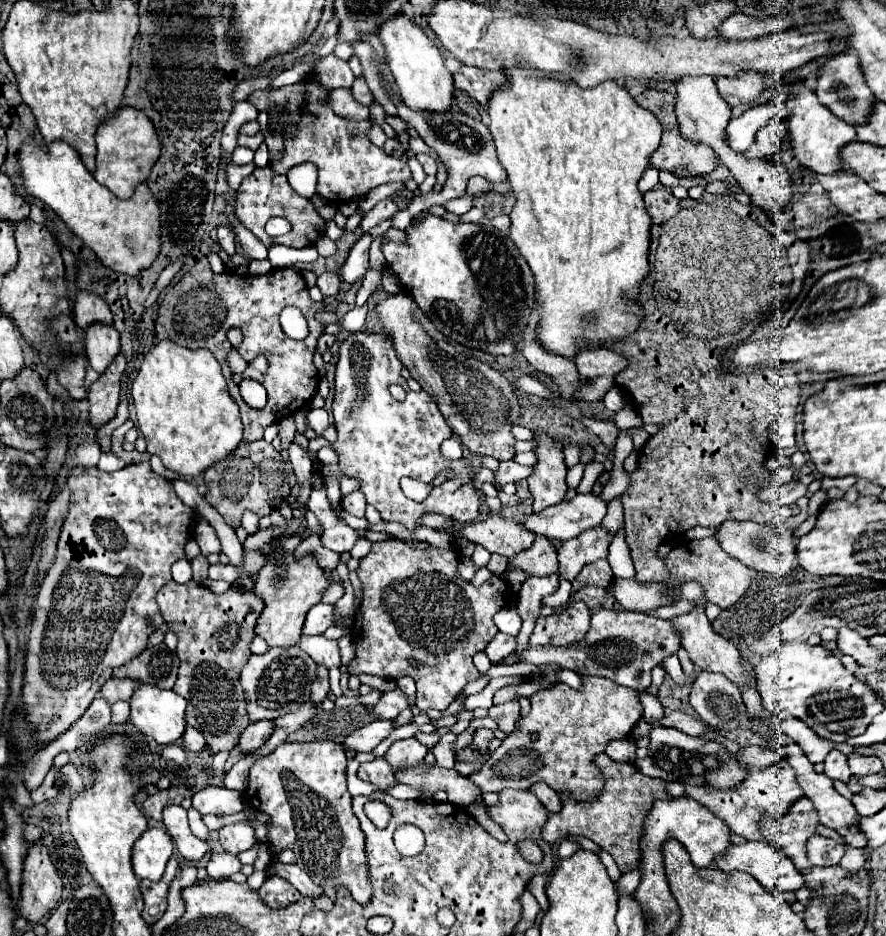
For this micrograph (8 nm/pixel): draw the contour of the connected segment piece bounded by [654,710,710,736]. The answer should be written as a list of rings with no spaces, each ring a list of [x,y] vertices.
[[[674,710],[674,712],[666,714],[664,718],[656,720],[654,724],[670,726],[670,728],[678,728],[678,730],[682,730],[684,734],[690,734],[690,736],[700,736],[700,734],[704,734],[704,732],[708,732],[708,730],[710,730],[706,724],[702,724],[700,720],[696,720],[696,718],[688,716],[688,714],[680,712],[680,710]]]

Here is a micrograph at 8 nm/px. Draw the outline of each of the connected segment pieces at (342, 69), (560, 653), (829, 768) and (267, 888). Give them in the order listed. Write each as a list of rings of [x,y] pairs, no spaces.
[[[328,54],[314,64],[314,76],[318,76],[320,82],[332,90],[340,86],[350,88],[354,82],[354,74],[348,62],[342,58],[336,58],[334,54]]]
[[[600,608],[592,614],[592,624],[582,642],[574,646],[534,646],[522,650],[522,654],[514,652],[510,658],[504,658],[502,664],[556,664],[560,668],[574,670],[582,676],[602,676],[610,678],[616,684],[646,690],[650,686],[650,672],[654,666],[662,664],[662,660],[670,654],[676,654],[680,646],[680,636],[672,628],[670,620],[662,620],[642,612],[624,612],[624,610],[608,610]]]
[[[832,750],[826,760],[824,760],[824,774],[830,778],[838,778],[842,782],[848,782],[850,774],[850,766],[848,766],[848,758],[846,754],[842,754],[840,750]]]
[[[268,876],[266,882],[260,886],[258,894],[260,894],[262,902],[272,910],[286,908],[300,900],[298,890],[294,890],[294,886],[290,886],[290,882],[286,882],[280,876]]]

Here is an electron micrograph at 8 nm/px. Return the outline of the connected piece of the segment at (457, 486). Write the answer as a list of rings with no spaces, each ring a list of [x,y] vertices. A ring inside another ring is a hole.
[[[354,332],[348,338],[340,342],[338,348],[338,362],[336,362],[336,388],[334,388],[334,404],[332,404],[332,414],[334,414],[334,426],[338,430],[338,440],[334,450],[338,452],[340,458],[340,468],[344,470],[346,476],[354,476],[362,482],[362,492],[366,496],[366,502],[372,504],[380,514],[382,520],[386,522],[402,522],[406,528],[416,528],[416,520],[424,512],[436,512],[444,514],[448,518],[454,518],[456,522],[474,522],[480,514],[480,496],[476,494],[476,488],[472,484],[472,470],[468,460],[446,460],[440,454],[440,444],[442,440],[450,438],[452,430],[446,424],[444,416],[440,414],[436,402],[432,396],[424,390],[412,392],[406,384],[406,380],[400,376],[400,360],[392,348],[392,342],[386,334],[364,334],[364,332]],[[390,384],[400,384],[406,390],[406,400],[398,402],[390,396],[388,386]],[[418,420],[424,420],[424,426],[418,426]],[[450,470],[454,472],[452,480],[442,482],[440,486],[434,486],[430,496],[424,502],[414,502],[404,496],[400,490],[400,478],[416,478],[420,482],[432,482],[438,472]]]

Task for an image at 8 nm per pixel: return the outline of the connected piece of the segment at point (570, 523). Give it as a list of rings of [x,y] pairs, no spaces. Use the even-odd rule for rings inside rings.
[[[576,494],[572,500],[564,500],[550,510],[532,514],[524,520],[524,526],[530,532],[542,534],[546,538],[570,540],[582,530],[594,528],[606,516],[606,502],[600,494]]]

